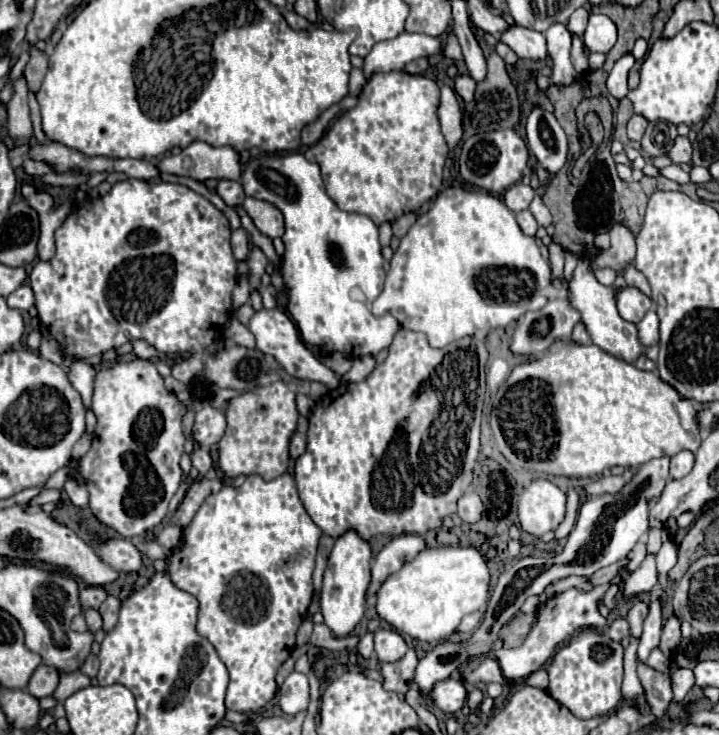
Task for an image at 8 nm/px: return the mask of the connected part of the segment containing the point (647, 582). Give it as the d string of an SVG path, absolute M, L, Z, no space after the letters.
M648 554L644 558L644 562L640 564L638 570L634 570L632 574L628 574L622 582L622 600L626 604L630 604L632 600L638 598L638 594L646 594L652 590L652 586L656 584L658 572L656 572L656 556Z

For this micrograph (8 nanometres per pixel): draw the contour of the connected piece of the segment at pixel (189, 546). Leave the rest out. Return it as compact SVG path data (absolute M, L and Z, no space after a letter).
M286 472L270 482L252 474L238 488L228 484L220 492L210 494L184 528L180 546L166 558L166 574L172 578L172 584L196 596L200 604L198 634L210 640L230 672L226 692L228 710L250 712L272 700L276 692L276 670L296 646L296 630L312 602L312 572L320 534L322 530L312 522L298 498L292 474Z

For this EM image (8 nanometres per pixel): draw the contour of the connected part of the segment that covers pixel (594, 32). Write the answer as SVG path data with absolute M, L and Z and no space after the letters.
M590 14L584 44L590 52L606 54L616 44L616 24L606 14Z

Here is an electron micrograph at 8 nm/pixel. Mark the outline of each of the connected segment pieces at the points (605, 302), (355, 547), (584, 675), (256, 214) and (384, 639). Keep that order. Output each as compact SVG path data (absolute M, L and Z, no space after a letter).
M580 258L580 260L578 260L578 266L576 266L576 270L574 270L572 282L570 282L568 298L570 298L572 306L582 314L582 322L586 324L586 330L588 330L592 342L594 342L600 350L604 350L604 352L608 352L608 354L612 354L612 356L616 356L616 358L620 358L620 360L624 360L624 362L630 362L630 364L634 364L640 356L646 356L646 358L650 358L650 360L656 360L658 346L644 346L644 344L640 342L636 326L630 324L630 322L626 322L626 320L622 320L622 318L618 316L614 296L616 296L616 290L614 290L612 286L602 286L602 284L596 280L596 276L592 274L592 270L590 270L590 260L588 260L588 258Z
M346 530L342 536L336 538L336 544L328 558L328 568L324 572L322 600L320 600L324 624L332 630L334 636L348 636L364 616L366 604L364 596L370 584L370 560L372 560L370 542L364 540L356 530Z
M584 628L562 646L548 666L548 692L550 696L566 706L576 718L598 718L614 710L622 700L622 678L624 678L624 646L598 634L594 628Z
M250 196L244 198L242 206L246 208L248 216L254 220L256 228L262 234L266 234L268 238L276 238L284 234L284 216L280 214L280 210L276 210L276 206Z
M380 628L374 634L374 650L376 650L380 662L396 662L406 654L408 646L396 630Z

